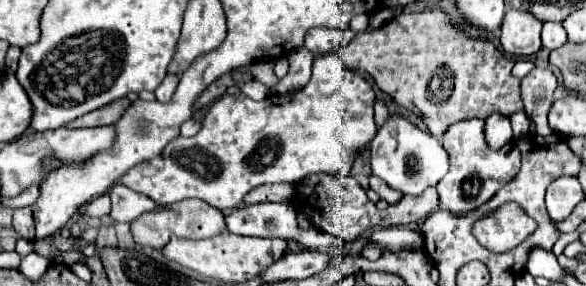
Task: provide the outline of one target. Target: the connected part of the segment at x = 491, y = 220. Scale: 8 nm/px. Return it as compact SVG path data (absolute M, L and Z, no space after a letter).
M503 203L497 211L473 223L475 239L491 251L507 251L521 243L535 229L535 221L517 205Z

